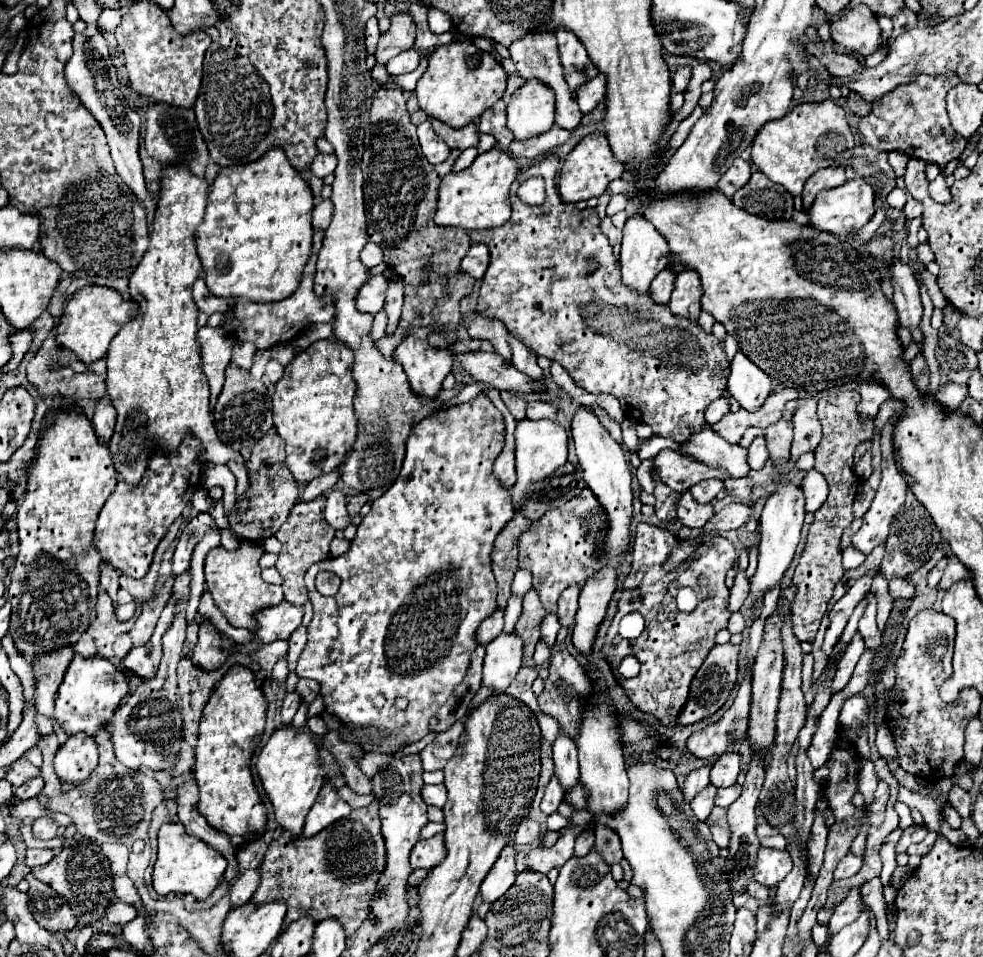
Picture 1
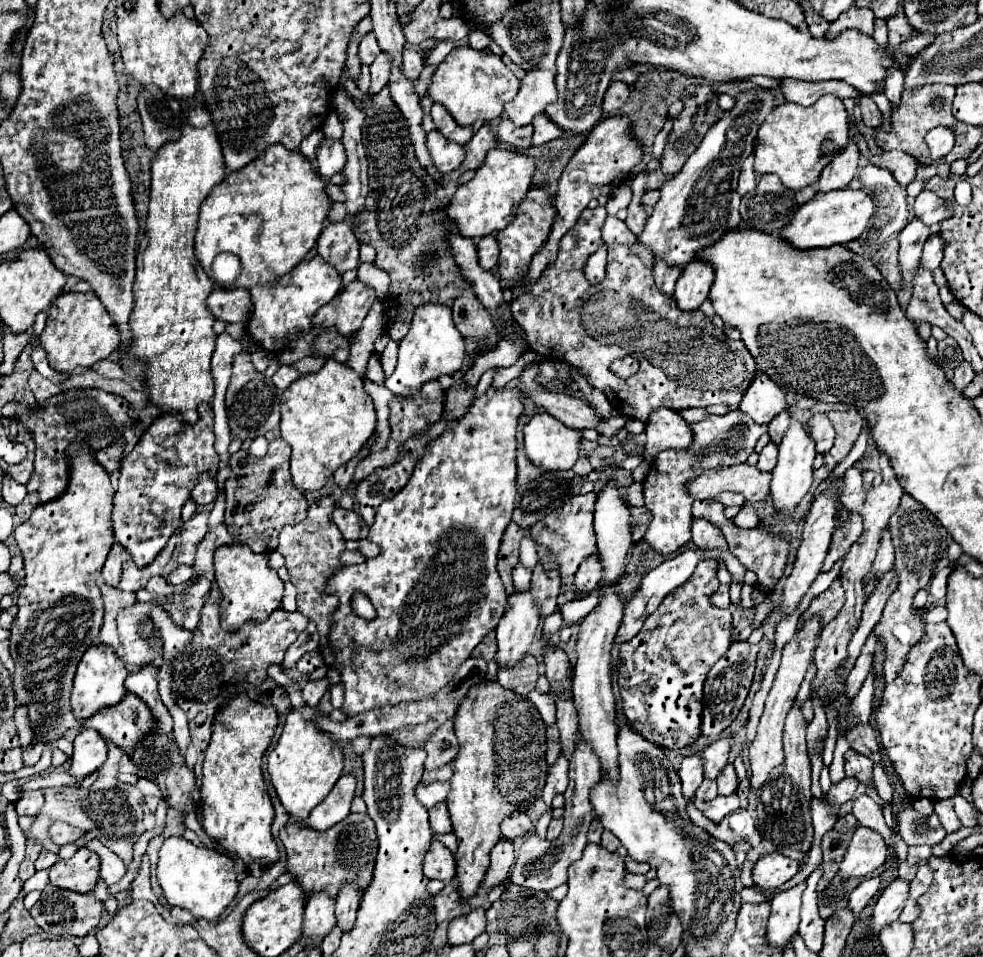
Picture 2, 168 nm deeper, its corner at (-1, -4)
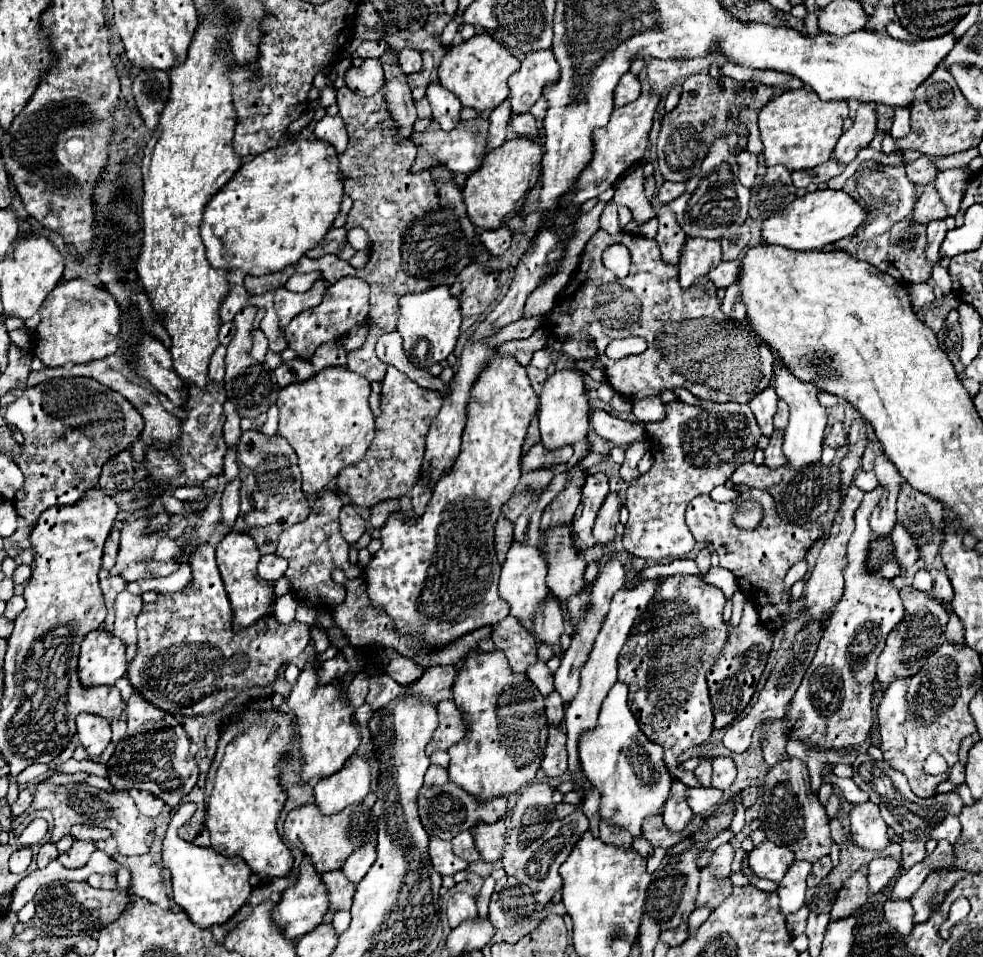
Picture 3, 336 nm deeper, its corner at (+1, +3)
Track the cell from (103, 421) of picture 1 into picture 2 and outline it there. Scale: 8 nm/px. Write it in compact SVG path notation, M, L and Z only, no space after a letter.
M117 441L115 445L97 451L97 453L95 453L95 459L97 459L99 465L103 465L103 469L105 469L109 475L113 475L115 471L119 471L121 457L123 457L123 449L125 449L125 441Z

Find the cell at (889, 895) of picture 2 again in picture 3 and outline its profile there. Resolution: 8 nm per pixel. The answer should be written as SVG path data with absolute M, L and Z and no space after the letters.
M921 862L911 866L907 872L903 872L895 880L895 884L891 888L891 900L909 900L917 892L917 888L923 884L923 880L927 878L929 872L931 870Z

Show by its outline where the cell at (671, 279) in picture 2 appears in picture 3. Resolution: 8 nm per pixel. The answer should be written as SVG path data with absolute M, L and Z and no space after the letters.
M661 208L657 218L659 218L659 232L657 232L655 240L661 248L661 260L669 262L671 266L677 266L683 244L685 244L685 232L681 230L681 226L677 226L677 222L675 222L673 214L669 214L669 210Z

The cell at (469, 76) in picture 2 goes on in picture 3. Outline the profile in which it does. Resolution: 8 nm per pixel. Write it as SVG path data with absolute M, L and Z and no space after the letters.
M483 32L475 34L473 38L457 46L451 46L443 56L437 72L439 72L439 84L451 90L461 100L463 106L473 108L477 112L485 112L485 110L495 110L507 100L509 96L507 78L513 72L517 72L519 66L521 62L515 56L511 56L497 40L493 40L491 34Z

